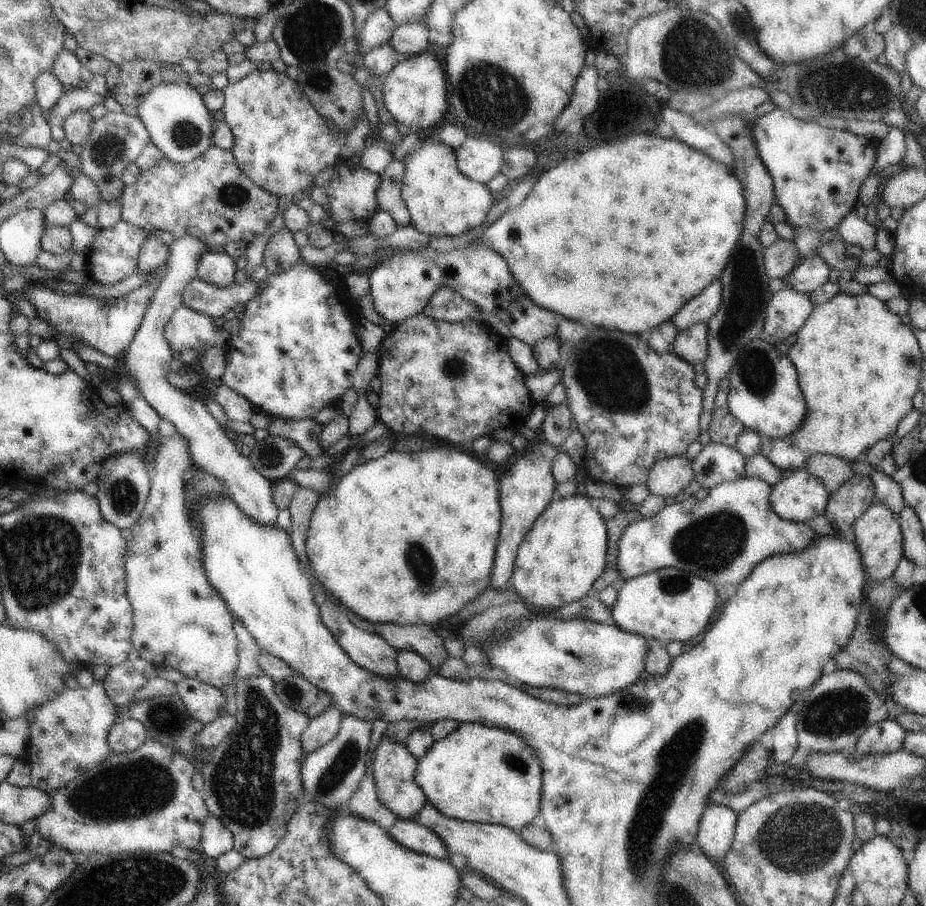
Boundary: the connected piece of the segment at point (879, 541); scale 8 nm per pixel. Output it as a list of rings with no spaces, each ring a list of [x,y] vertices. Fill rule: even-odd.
[[[872,504],[868,510],[853,524],[851,536],[861,554],[862,566],[865,572],[879,585],[890,579],[898,562],[904,556],[903,534],[901,526],[893,512],[884,505]]]

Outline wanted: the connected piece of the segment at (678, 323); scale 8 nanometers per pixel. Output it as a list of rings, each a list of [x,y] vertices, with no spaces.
[[[720,278],[710,283],[706,290],[687,302],[672,318],[678,332],[698,323],[708,323],[722,302],[722,283]]]

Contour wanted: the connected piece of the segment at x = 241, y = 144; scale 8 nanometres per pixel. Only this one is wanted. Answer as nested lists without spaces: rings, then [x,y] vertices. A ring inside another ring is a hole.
[[[270,69],[269,71],[254,71],[246,78],[235,83],[228,83],[223,90],[225,101],[221,108],[224,121],[230,126],[234,144],[232,147],[236,164],[240,170],[256,183],[256,186],[267,190],[270,194],[280,198],[292,199],[296,192],[305,192],[313,187],[314,178],[326,168],[336,167],[343,160],[340,147],[344,144],[348,133],[340,130],[333,134],[328,128],[328,121],[319,116],[312,108],[302,87],[286,75]]]

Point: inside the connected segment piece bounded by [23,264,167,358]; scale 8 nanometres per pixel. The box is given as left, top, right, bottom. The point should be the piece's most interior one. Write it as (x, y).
(110, 328)

